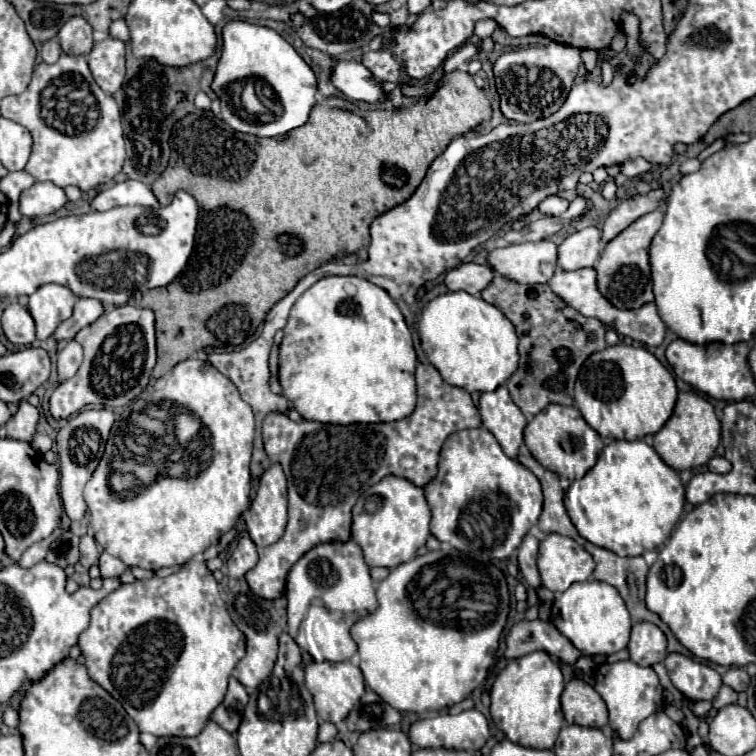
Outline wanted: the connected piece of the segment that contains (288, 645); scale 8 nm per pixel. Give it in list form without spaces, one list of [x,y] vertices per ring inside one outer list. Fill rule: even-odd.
[[[283,632],[279,636],[279,658],[277,658],[277,664],[285,672],[293,672],[301,664],[301,650],[299,650],[297,642],[287,632]]]

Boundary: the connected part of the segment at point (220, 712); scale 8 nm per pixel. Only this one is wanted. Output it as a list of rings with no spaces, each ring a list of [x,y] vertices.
[[[229,678],[229,690],[225,694],[225,700],[215,708],[213,720],[227,732],[235,732],[239,728],[247,700],[247,690],[235,678]]]

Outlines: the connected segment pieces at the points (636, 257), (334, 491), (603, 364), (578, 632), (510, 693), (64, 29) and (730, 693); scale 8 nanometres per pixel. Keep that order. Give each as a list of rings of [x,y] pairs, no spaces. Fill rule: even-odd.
[[[653,210],[639,220],[635,220],[629,228],[625,228],[617,238],[605,244],[599,264],[597,264],[597,282],[601,294],[611,300],[617,308],[641,308],[647,302],[653,302],[651,290],[651,270],[649,270],[649,246],[657,230],[663,222],[663,212]]]
[[[417,364],[417,408],[411,416],[389,422],[389,424],[349,424],[349,426],[333,426],[333,424],[321,424],[321,422],[293,422],[285,414],[269,414],[263,420],[263,442],[269,458],[279,462],[283,466],[283,472],[287,476],[289,484],[289,522],[285,528],[285,534],[271,546],[261,548],[259,562],[253,570],[245,574],[245,580],[249,588],[261,596],[275,600],[283,596],[285,592],[285,576],[289,568],[313,546],[321,542],[347,542],[351,536],[351,508],[355,506],[357,498],[363,494],[363,468],[365,468],[365,486],[377,484],[383,476],[401,476],[411,480],[415,486],[427,486],[437,476],[437,462],[443,442],[449,434],[465,430],[465,428],[479,428],[481,418],[479,410],[473,404],[467,390],[447,384],[441,374],[431,364]],[[411,456],[413,466],[405,468],[403,460]]]
[[[615,344],[607,346],[601,352],[591,354],[575,382],[575,406],[581,410],[583,418],[589,422],[593,430],[597,430],[605,438],[613,440],[641,440],[647,434],[655,434],[661,430],[661,426],[669,420],[673,414],[673,408],[677,402],[678,389],[671,372],[645,348]]]
[[[597,580],[575,582],[569,586],[569,590],[559,594],[551,608],[551,622],[561,634],[565,634],[565,638],[573,642],[577,650],[589,656],[613,654],[623,650],[629,642],[631,632],[631,618],[623,598],[613,586]]]
[[[531,652],[511,660],[501,670],[491,688],[491,718],[505,736],[521,746],[551,748],[563,726],[559,696],[563,692],[563,676],[559,666],[545,652]]]
[[[73,16],[69,18],[69,22],[65,22],[65,26],[61,26],[59,30],[59,44],[63,48],[65,54],[89,54],[93,48],[93,36],[91,36],[93,28],[89,26],[89,22],[85,22],[85,18],[81,16]]]
[[[721,686],[719,694],[713,700],[713,708],[721,710],[723,706],[729,706],[729,704],[735,704],[735,702],[737,702],[737,692],[733,688],[729,688],[729,686]]]

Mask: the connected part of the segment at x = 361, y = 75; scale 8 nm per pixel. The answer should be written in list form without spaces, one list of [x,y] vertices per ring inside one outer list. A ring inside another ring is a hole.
[[[337,58],[335,64],[331,66],[331,84],[339,92],[343,92],[349,100],[365,100],[365,102],[385,100],[379,82],[361,62]]]

